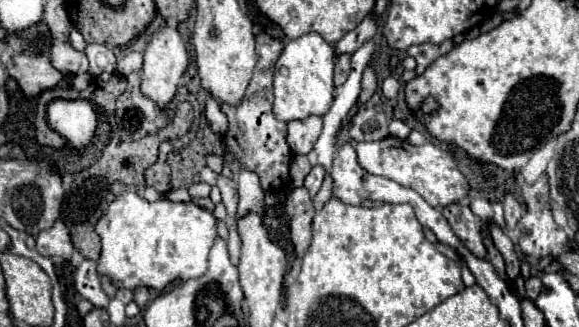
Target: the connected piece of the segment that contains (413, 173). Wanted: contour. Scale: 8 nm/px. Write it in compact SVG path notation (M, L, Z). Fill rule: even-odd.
M386 137L382 141L354 143L354 147L358 153L358 163L368 173L388 177L404 187L414 189L416 193L422 195L424 201L428 201L436 209L442 209L442 207L466 197L470 191L470 185L468 185L466 177L462 175L462 171L458 169L454 157L448 151L444 151L432 143L424 143L420 147L414 147L404 139Z

